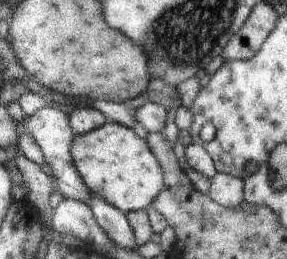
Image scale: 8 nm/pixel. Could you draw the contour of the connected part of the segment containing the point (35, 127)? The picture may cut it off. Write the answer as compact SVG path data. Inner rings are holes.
M51 106L44 107L35 115L28 117L24 122L25 130L32 135L38 147L41 147L47 164L53 169L57 188L64 194L65 198L78 199L91 205L95 199L92 189L77 169L73 157L73 142L75 132L73 131L69 115Z

